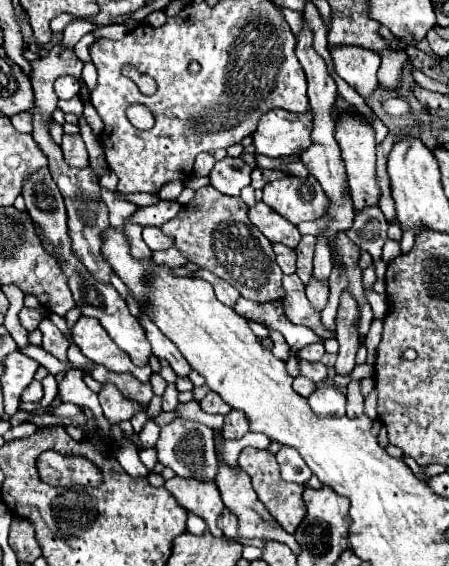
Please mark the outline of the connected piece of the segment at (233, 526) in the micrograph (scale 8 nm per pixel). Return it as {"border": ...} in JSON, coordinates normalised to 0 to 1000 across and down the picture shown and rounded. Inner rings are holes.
{"border":[[[506,896],[497,899],[492,913],[483,917],[483,931],[497,938],[497,945],[501,945],[501,949],[523,952],[523,956],[535,958],[541,965],[559,963],[581,970],[588,966],[588,954],[575,951],[541,951],[532,942],[528,942],[528,910],[519,910]]]}

